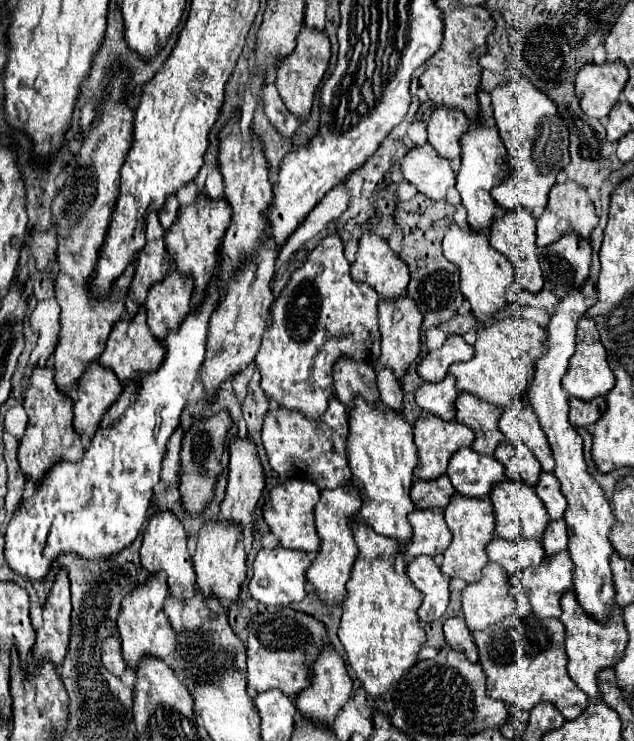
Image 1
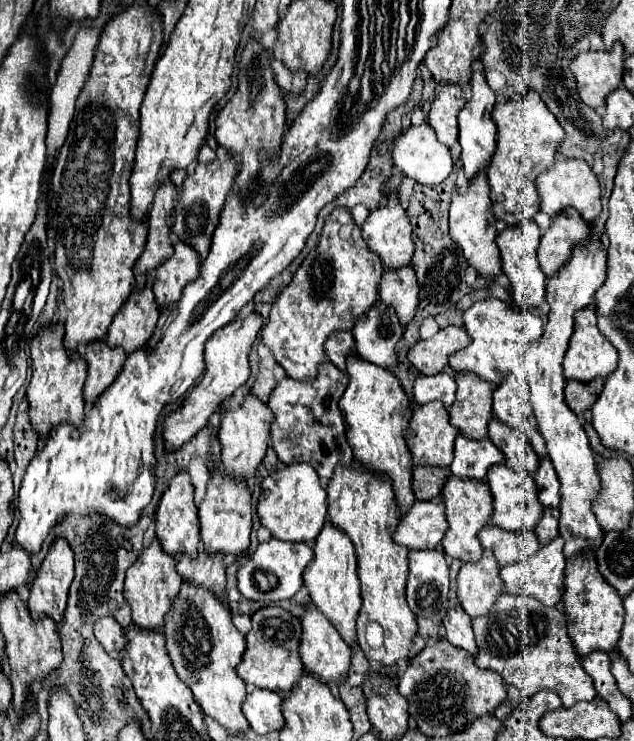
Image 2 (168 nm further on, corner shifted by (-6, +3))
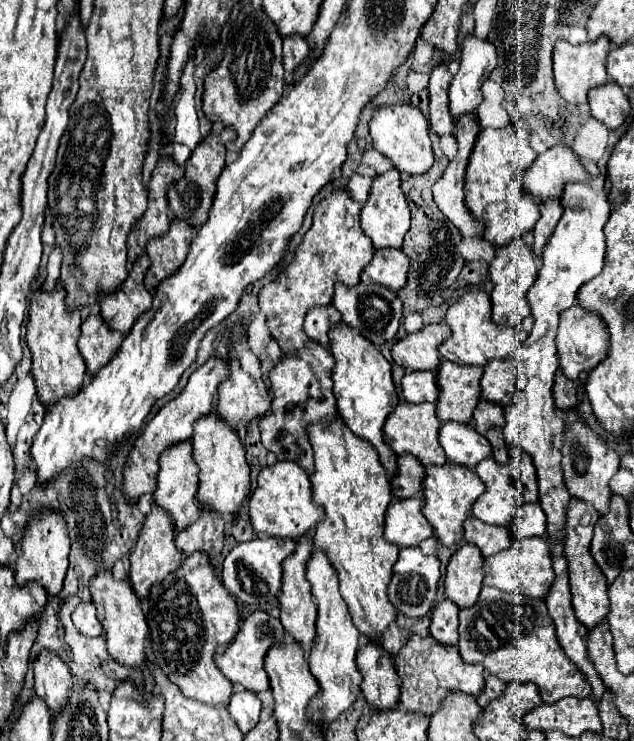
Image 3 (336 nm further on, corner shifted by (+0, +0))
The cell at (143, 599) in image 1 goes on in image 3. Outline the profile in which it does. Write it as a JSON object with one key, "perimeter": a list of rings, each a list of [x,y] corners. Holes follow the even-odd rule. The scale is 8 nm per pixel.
{"perimeter":[[[153,504],[151,514],[145,518],[145,524],[139,532],[137,544],[135,544],[135,552],[129,556],[131,560],[131,570],[129,570],[129,584],[135,592],[135,596],[139,600],[149,598],[149,590],[153,584],[159,584],[161,580],[165,580],[165,576],[169,572],[175,572],[177,568],[181,568],[183,564],[183,554],[177,552],[175,542],[173,542],[175,534],[173,534],[173,524],[171,518],[165,514],[165,510],[161,510],[159,506]]]}

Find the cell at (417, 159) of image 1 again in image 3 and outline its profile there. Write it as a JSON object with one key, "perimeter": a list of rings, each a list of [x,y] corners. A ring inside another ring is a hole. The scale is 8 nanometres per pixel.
{"perimeter":[[[383,106],[369,122],[373,148],[393,162],[393,166],[407,176],[423,176],[435,164],[431,150],[427,118],[413,106]]]}

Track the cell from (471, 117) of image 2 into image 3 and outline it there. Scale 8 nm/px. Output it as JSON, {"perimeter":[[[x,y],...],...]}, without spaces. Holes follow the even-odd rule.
{"perimeter":[[[477,36],[465,38],[459,60],[459,72],[455,74],[449,86],[449,110],[455,124],[465,114],[477,118],[477,108],[483,102],[481,86],[491,76],[495,64],[497,54],[491,42],[479,40]]]}

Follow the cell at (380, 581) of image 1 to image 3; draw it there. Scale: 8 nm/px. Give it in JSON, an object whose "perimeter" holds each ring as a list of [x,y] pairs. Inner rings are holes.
{"perimeter":[[[335,418],[335,422],[331,422],[327,428],[323,428],[321,424],[309,426],[309,442],[315,452],[315,472],[311,476],[313,500],[325,508],[325,520],[317,526],[313,538],[315,546],[321,548],[335,566],[341,582],[341,596],[345,598],[361,634],[367,636],[367,640],[371,642],[381,642],[389,624],[397,620],[397,610],[393,608],[387,596],[387,586],[393,576],[391,568],[397,562],[399,548],[383,540],[385,510],[391,502],[389,476],[379,462],[377,450],[363,438],[359,440],[359,436],[353,436],[353,432],[349,432],[349,428],[345,428],[345,424],[339,418]]]}

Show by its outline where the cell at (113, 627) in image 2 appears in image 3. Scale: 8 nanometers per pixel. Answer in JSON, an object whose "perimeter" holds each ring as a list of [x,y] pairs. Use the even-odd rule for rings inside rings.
{"perimeter":[[[79,604],[79,606],[75,608],[75,612],[73,612],[71,618],[73,618],[75,628],[77,628],[81,634],[85,634],[85,636],[89,636],[89,638],[97,638],[97,636],[103,634],[103,628],[101,628],[101,624],[99,624],[99,620],[97,620],[97,616],[95,616],[93,604]]]}

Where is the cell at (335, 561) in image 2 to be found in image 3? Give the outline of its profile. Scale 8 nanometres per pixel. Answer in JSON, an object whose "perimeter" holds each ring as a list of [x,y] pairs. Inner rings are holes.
{"perimeter":[[[319,548],[313,550],[309,562],[307,562],[307,580],[311,584],[311,594],[317,604],[317,642],[311,650],[309,664],[311,674],[321,684],[319,696],[313,700],[309,712],[317,716],[321,724],[331,724],[343,710],[347,710],[355,698],[359,696],[361,686],[361,674],[355,664],[355,654],[359,648],[359,628],[355,626],[349,608],[339,592],[339,578],[333,564],[329,564],[329,556],[321,552]]]}

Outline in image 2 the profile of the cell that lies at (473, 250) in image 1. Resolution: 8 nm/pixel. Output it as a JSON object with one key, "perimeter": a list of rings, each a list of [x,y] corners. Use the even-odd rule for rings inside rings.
{"perimeter":[[[479,171],[467,183],[467,191],[465,193],[453,191],[453,195],[451,195],[451,205],[449,205],[449,233],[451,233],[451,239],[457,241],[459,247],[463,249],[469,265],[473,265],[479,275],[491,277],[491,279],[501,273],[501,255],[499,255],[499,247],[495,243],[495,237],[497,237],[495,223],[497,221],[495,221],[493,211],[491,211],[487,175]]]}

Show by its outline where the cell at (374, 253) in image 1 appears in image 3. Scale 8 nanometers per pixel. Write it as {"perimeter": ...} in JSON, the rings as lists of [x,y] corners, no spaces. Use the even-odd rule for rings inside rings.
{"perimeter":[[[391,168],[389,172],[377,176],[371,186],[371,194],[361,208],[361,228],[365,236],[371,238],[373,246],[377,250],[381,248],[403,248],[403,236],[409,232],[409,206],[405,200],[405,194],[401,192],[401,180],[399,172]]]}

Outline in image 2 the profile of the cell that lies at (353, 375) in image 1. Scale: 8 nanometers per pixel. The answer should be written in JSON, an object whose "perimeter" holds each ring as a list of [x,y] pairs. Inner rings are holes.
{"perimeter":[[[335,331],[325,341],[325,353],[327,357],[339,367],[345,369],[345,357],[349,353],[355,353],[355,341],[349,331]]]}

